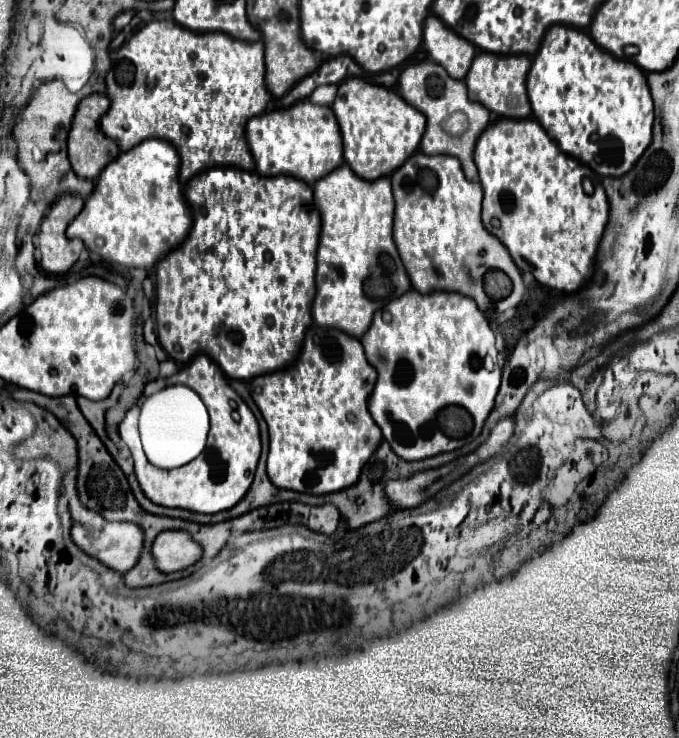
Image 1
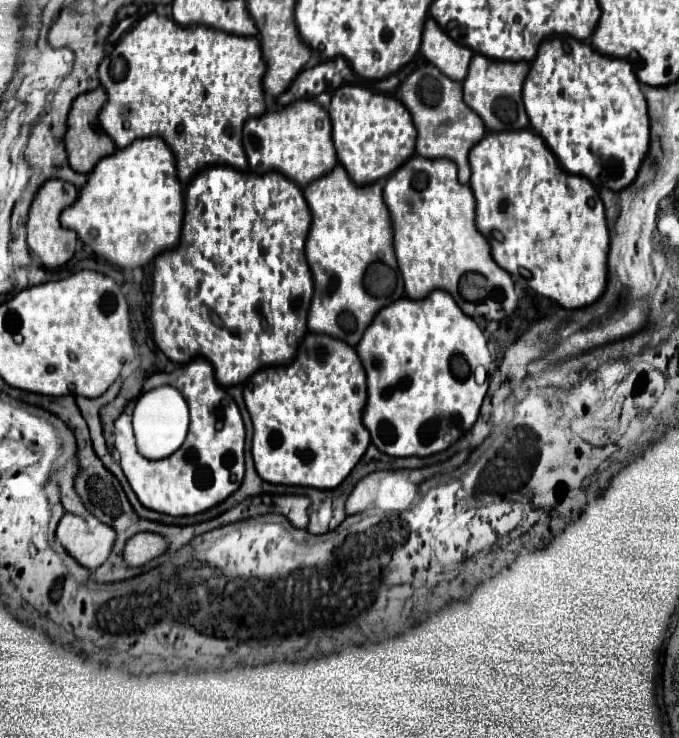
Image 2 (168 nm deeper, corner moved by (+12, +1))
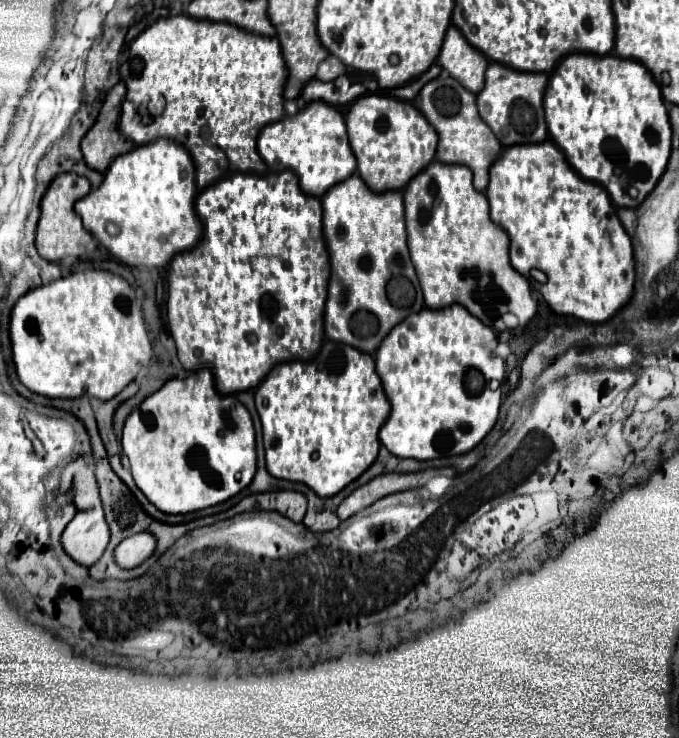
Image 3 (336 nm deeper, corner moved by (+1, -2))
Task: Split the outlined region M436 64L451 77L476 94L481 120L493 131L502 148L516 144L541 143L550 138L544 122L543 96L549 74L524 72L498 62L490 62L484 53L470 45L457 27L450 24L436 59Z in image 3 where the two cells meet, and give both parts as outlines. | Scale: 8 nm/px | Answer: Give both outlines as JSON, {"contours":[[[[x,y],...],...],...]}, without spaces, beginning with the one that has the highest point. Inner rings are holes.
{"contours":[[[[450,24],[435,62],[444,72],[476,94],[484,87],[489,62],[484,53],[470,45],[461,31]]],[[[489,62],[484,87],[481,92],[476,93],[476,105],[481,120],[489,125],[502,148],[516,144],[541,143],[550,138],[547,124],[544,122],[543,108],[543,96],[548,78],[547,73],[517,71],[498,62]]]]}

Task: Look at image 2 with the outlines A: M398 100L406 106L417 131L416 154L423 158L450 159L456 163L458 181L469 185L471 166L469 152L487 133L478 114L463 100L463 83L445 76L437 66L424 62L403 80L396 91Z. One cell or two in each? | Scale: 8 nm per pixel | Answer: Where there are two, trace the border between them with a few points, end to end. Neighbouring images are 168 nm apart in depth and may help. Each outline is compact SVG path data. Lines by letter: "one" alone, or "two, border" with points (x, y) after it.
A: one

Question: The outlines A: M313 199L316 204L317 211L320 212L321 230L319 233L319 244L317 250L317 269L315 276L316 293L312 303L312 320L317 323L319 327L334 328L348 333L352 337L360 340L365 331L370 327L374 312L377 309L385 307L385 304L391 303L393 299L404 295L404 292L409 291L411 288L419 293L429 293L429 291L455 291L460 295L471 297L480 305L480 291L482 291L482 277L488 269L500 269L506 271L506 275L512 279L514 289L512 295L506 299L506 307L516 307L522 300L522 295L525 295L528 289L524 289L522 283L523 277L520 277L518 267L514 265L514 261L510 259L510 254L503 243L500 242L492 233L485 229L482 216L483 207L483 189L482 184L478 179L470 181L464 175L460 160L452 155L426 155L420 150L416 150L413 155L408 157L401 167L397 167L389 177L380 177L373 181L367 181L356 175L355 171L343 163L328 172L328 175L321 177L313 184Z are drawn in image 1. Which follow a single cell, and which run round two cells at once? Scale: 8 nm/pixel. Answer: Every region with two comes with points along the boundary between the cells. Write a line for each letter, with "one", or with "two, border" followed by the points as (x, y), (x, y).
A: two, border (389, 177), (394, 201), (392, 240), (411, 287)

